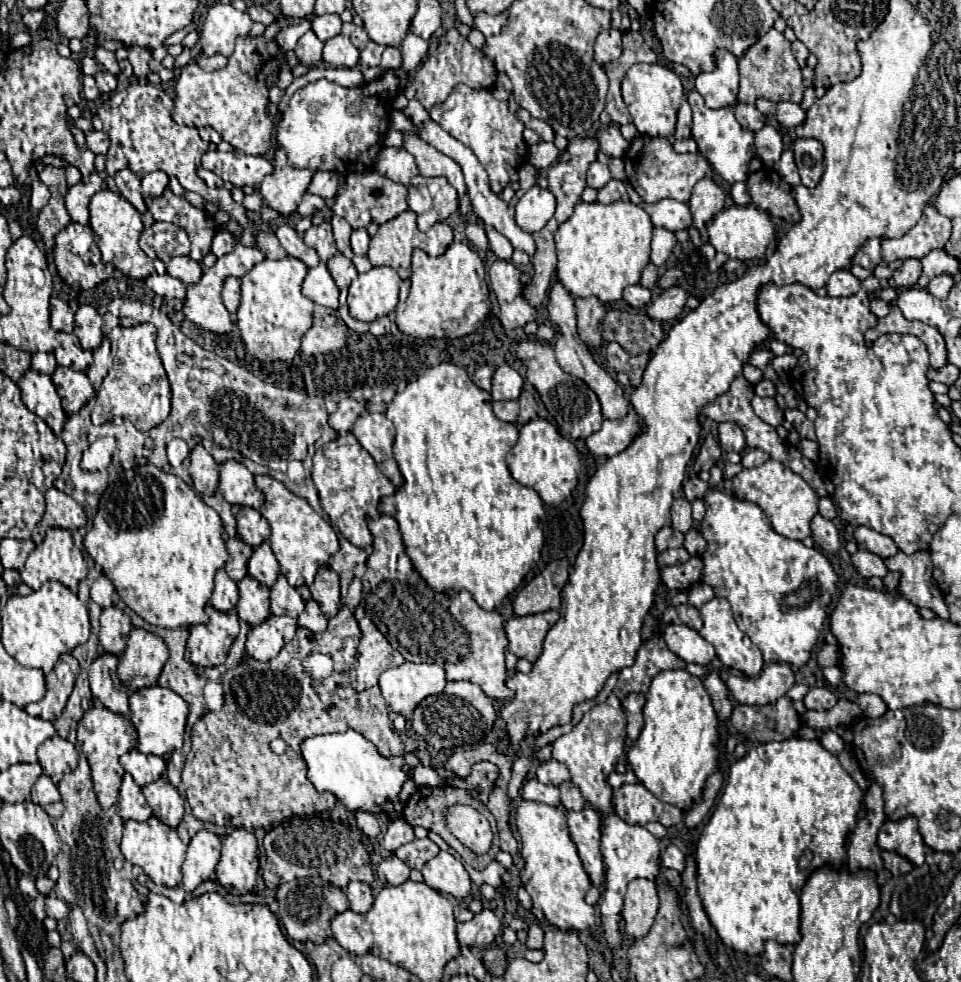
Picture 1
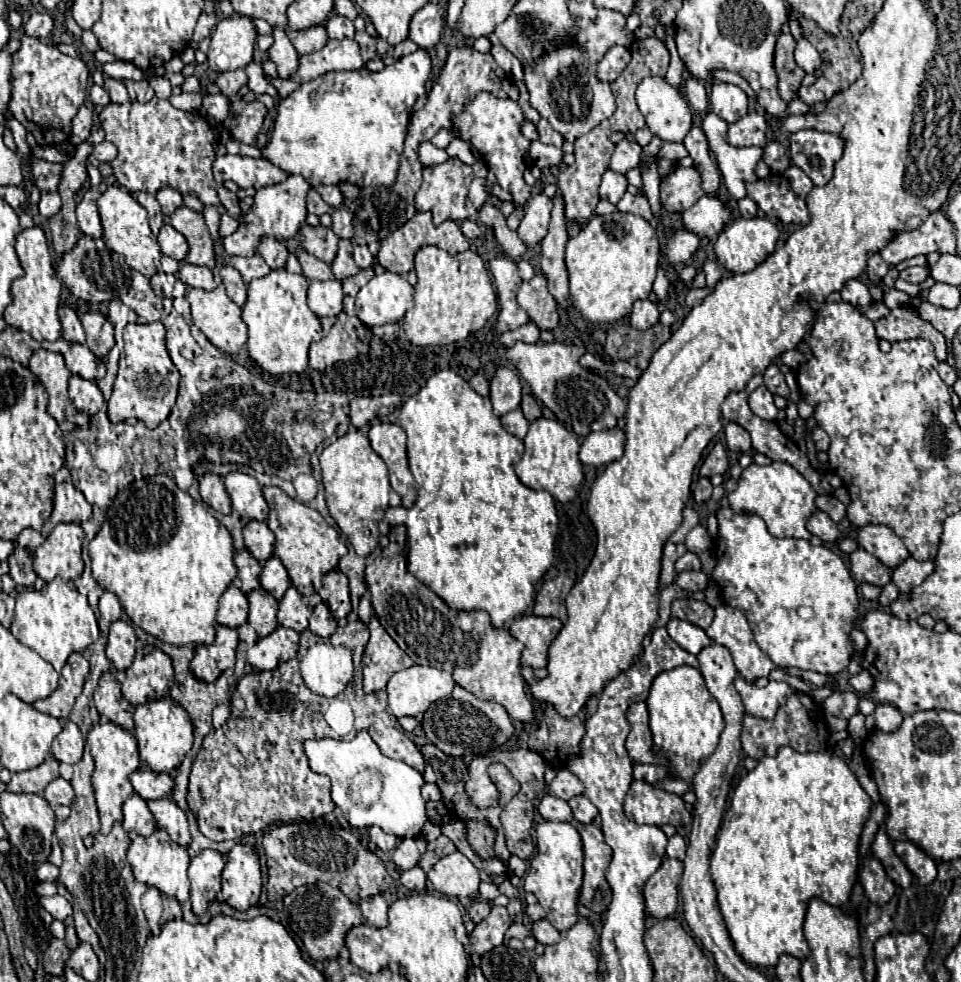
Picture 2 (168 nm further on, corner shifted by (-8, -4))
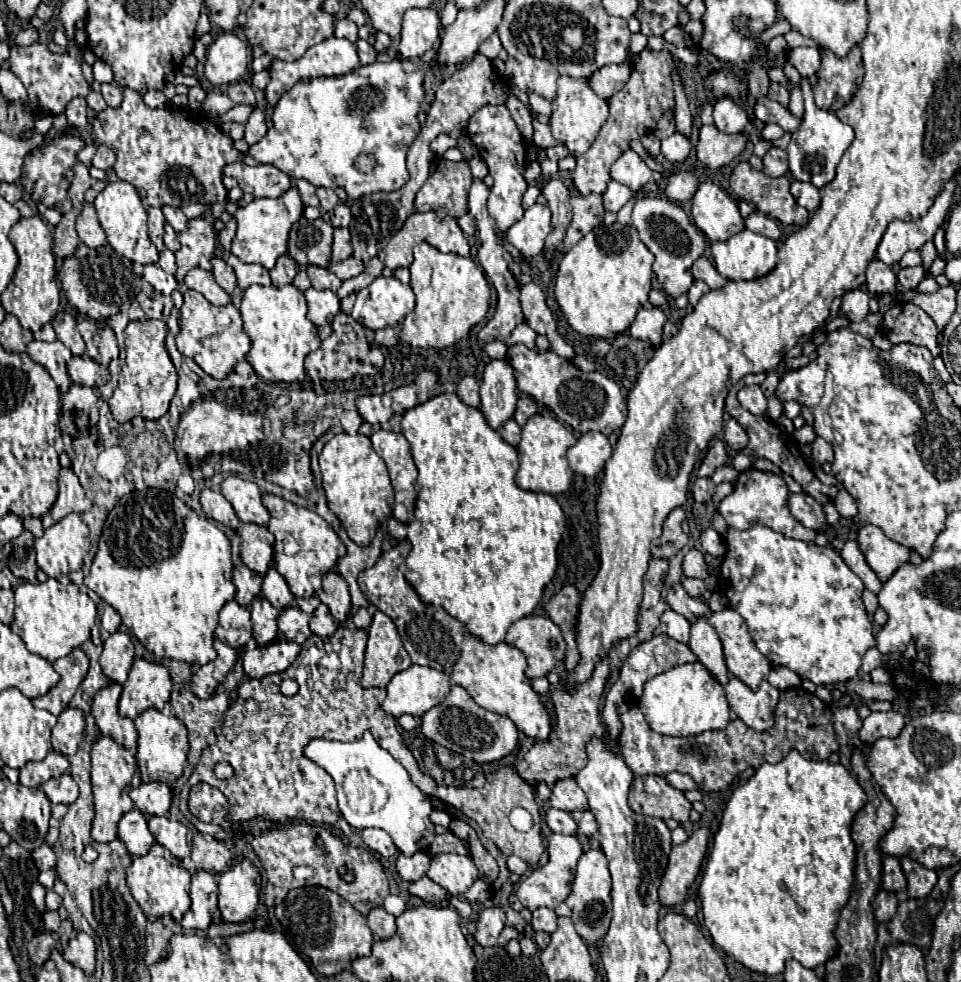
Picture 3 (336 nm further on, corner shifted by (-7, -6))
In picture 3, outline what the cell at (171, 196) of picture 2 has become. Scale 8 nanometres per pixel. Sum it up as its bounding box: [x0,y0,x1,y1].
[162,207,188,233]

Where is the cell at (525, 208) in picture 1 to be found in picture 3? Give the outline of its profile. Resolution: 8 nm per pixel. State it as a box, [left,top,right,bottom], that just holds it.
[506,205,550,257]

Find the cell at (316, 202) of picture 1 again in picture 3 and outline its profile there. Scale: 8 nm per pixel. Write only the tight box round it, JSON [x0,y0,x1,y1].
[296,179,318,207]

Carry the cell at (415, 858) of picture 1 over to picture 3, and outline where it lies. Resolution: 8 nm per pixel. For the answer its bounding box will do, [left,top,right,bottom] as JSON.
[430,831,468,855]

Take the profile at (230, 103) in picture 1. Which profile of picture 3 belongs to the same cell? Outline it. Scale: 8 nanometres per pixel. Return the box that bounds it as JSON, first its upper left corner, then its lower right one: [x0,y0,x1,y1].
[244,109,266,145]

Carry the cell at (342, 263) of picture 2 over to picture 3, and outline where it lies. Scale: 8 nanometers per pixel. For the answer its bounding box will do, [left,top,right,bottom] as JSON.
[332,229,352,263]

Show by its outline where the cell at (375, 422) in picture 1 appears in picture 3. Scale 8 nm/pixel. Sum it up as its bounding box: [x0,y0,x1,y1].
[372,431,416,523]

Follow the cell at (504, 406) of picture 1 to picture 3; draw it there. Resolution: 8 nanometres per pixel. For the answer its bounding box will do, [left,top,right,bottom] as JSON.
[498,419,520,447]

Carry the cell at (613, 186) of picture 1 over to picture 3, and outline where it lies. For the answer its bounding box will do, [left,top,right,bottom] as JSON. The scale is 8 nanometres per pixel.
[632,197,706,297]

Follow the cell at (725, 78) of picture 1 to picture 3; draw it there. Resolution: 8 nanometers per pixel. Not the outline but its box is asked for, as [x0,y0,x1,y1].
[714,97,750,133]

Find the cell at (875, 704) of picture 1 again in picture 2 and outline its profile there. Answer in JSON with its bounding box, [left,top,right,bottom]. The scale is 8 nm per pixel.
[869,703,903,733]

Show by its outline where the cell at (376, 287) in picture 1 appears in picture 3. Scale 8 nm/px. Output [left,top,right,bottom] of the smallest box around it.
[352,277,414,329]

